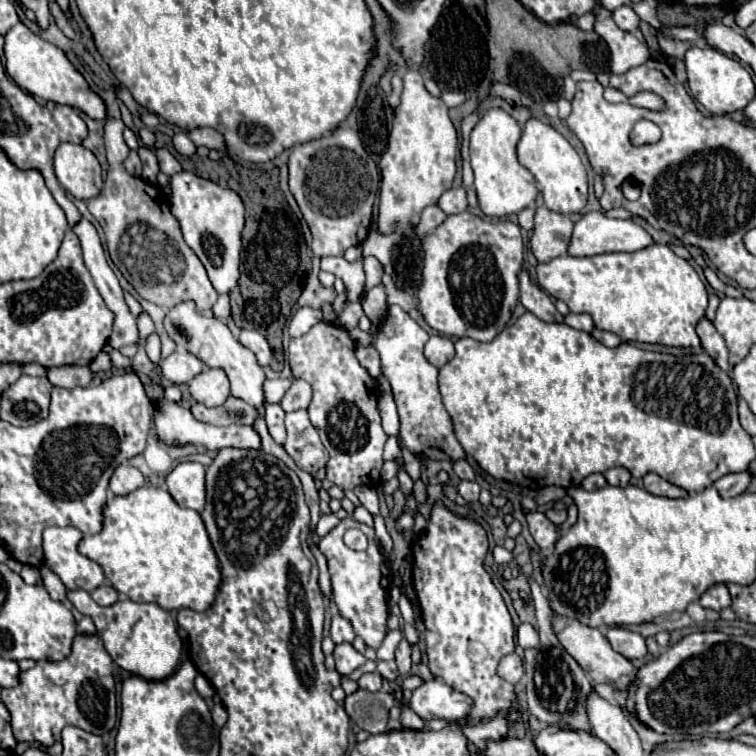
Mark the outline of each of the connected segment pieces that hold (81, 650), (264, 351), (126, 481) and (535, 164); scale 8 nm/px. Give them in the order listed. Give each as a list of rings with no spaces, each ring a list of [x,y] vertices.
[[[97,634],[75,636],[71,656],[61,662],[39,660],[35,668],[21,672],[15,688],[3,690],[3,704],[11,714],[15,740],[37,742],[43,748],[61,740],[65,726],[77,726],[89,734],[105,736],[117,722],[117,690],[113,680],[113,658]]]
[[[241,330],[239,342],[257,356],[257,360],[259,360],[261,366],[269,366],[269,362],[273,358],[273,352],[271,352],[267,340],[261,334],[257,334],[255,330]]]
[[[121,464],[113,476],[111,476],[111,484],[109,484],[109,490],[115,494],[115,496],[127,496],[131,494],[133,490],[141,488],[145,482],[143,482],[143,474],[133,468],[131,464]]]
[[[529,120],[523,128],[523,136],[517,144],[517,156],[519,162],[535,176],[543,198],[545,206],[553,212],[559,214],[575,214],[581,212],[587,204],[587,170],[575,152],[575,148],[549,124],[539,122],[539,120]]]

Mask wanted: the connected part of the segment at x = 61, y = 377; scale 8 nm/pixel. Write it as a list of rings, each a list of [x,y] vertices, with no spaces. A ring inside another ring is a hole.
[[[59,366],[49,368],[47,378],[53,386],[61,388],[73,388],[73,386],[89,386],[91,384],[91,372],[87,366]]]

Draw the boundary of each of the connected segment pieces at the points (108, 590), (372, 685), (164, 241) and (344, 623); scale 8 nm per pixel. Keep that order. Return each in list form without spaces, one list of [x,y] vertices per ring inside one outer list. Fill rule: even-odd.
[[[105,582],[105,584],[99,586],[97,590],[93,590],[91,596],[93,596],[93,600],[95,600],[99,606],[111,606],[111,604],[115,604],[115,602],[119,600],[119,592],[117,592],[109,582]]]
[[[367,672],[359,678],[359,688],[369,690],[369,692],[377,692],[377,690],[381,690],[381,682],[383,682],[383,676],[379,672]]]
[[[119,118],[105,120],[109,174],[99,196],[87,202],[89,212],[105,232],[109,256],[141,298],[165,308],[173,308],[185,300],[191,300],[197,304],[199,312],[209,312],[217,302],[217,292],[213,290],[201,260],[185,244],[177,220],[169,212],[167,200],[155,186],[127,174],[123,166],[129,154],[129,148],[123,140],[123,128],[125,124]],[[159,206],[165,206],[165,212]]]
[[[335,614],[331,620],[331,638],[335,644],[353,642],[353,638],[355,638],[355,630],[353,630],[351,622],[347,618],[343,618],[341,614]]]

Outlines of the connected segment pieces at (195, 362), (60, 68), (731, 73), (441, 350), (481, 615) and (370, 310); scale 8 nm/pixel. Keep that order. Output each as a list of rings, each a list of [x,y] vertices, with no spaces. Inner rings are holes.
[[[175,350],[167,358],[163,358],[159,366],[163,376],[173,384],[187,384],[205,368],[203,362],[187,350]]]
[[[17,22],[7,34],[5,34],[5,66],[7,74],[29,94],[39,96],[43,100],[53,100],[57,104],[67,104],[73,108],[83,110],[91,118],[105,120],[105,104],[103,100],[89,88],[85,78],[73,68],[73,64],[67,60],[65,52],[57,48],[55,44],[43,40],[41,36],[33,34],[25,24]]]
[[[689,48],[685,52],[685,66],[687,84],[693,98],[711,114],[731,114],[743,110],[755,98],[755,84],[751,80],[751,74],[735,58],[719,52],[717,48]]]
[[[433,336],[427,342],[427,350],[425,350],[425,358],[431,364],[447,364],[455,354],[453,348],[453,340],[447,336]]]
[[[435,504],[431,520],[425,532],[421,532],[413,546],[413,586],[419,598],[419,608],[425,624],[425,642],[429,668],[437,678],[443,678],[451,688],[469,694],[475,702],[471,724],[479,724],[485,718],[493,718],[501,708],[511,710],[509,722],[521,718],[521,712],[513,708],[513,684],[497,676],[497,662],[515,650],[515,628],[499,590],[493,586],[489,574],[483,568],[483,558],[489,550],[485,530],[471,520],[451,514],[443,504]]]
[[[383,284],[371,288],[369,292],[363,294],[361,306],[371,322],[381,322],[381,318],[385,316],[385,310],[387,310],[387,294],[385,294]]]

